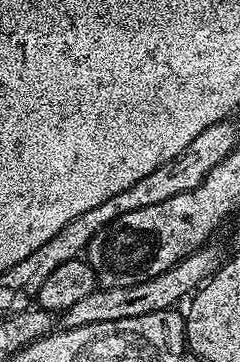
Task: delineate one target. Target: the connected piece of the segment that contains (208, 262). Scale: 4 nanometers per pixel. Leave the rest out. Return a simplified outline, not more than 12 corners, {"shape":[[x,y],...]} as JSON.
{"shape":[[211,247],[132,287],[96,287],[63,329],[175,308],[220,267]]}

